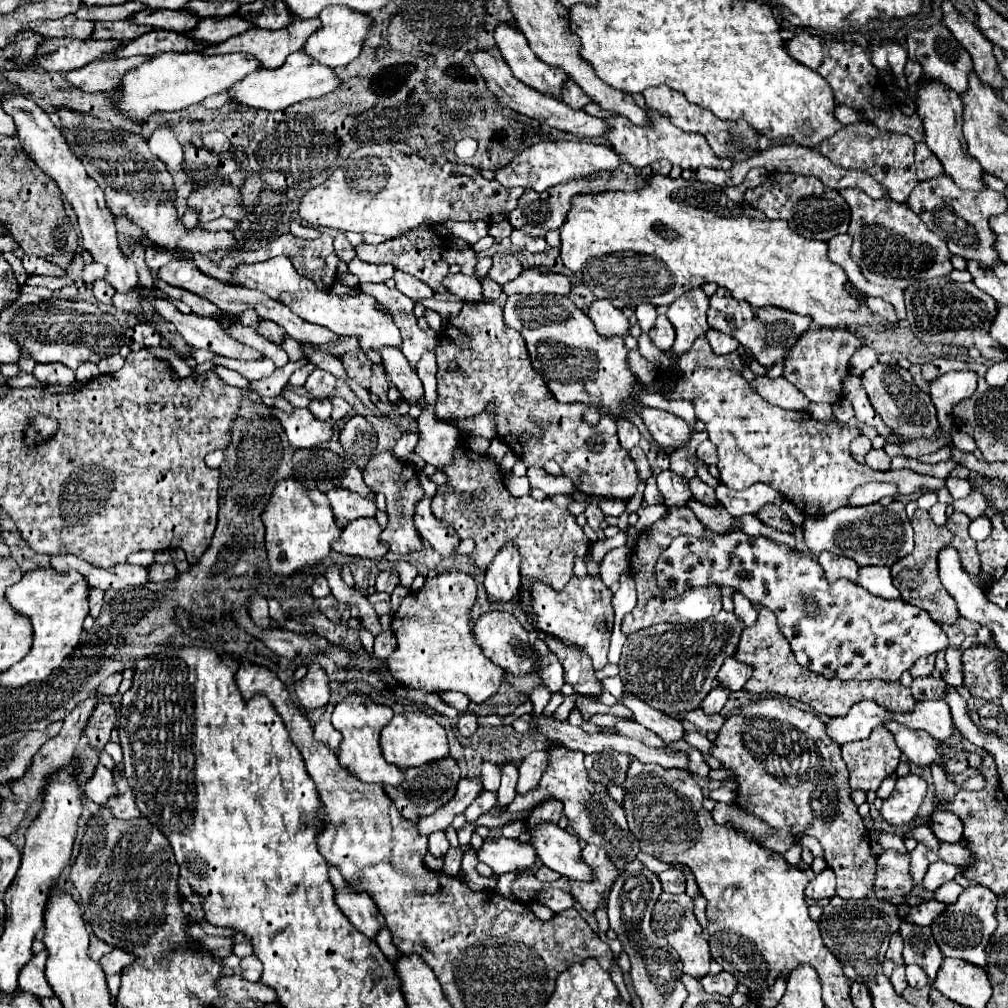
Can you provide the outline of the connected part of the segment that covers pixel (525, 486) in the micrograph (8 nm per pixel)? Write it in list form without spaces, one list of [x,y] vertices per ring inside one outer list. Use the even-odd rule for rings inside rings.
[[[509,475],[509,477],[505,479],[505,485],[507,485],[509,493],[511,493],[511,495],[515,495],[515,497],[529,495],[529,491],[531,491],[527,477],[515,477],[515,475]]]

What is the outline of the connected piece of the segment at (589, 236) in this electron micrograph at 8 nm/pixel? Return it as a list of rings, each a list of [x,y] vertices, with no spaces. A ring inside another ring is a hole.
[[[751,169],[747,173],[747,177],[743,179],[741,185],[713,185],[713,183],[701,183],[697,179],[671,179],[671,177],[665,177],[665,175],[655,175],[651,181],[649,181],[649,187],[647,189],[639,189],[639,191],[629,191],[629,193],[623,193],[623,191],[607,191],[607,193],[599,193],[599,195],[579,195],[575,197],[573,201],[573,207],[571,211],[567,213],[567,219],[561,227],[561,259],[565,263],[565,267],[569,267],[577,279],[591,289],[591,293],[599,299],[619,299],[619,301],[625,301],[627,305],[639,305],[639,303],[651,303],[651,305],[671,305],[679,295],[695,289],[695,287],[703,287],[705,283],[717,283],[719,287],[725,287],[731,291],[731,295],[737,299],[737,301],[747,301],[749,305],[753,307],[779,307],[779,309],[787,309],[787,311],[793,311],[797,315],[805,315],[805,317],[811,317],[819,327],[859,327],[859,325],[869,325],[877,331],[889,331],[893,329],[897,323],[899,323],[899,317],[895,315],[895,309],[891,303],[885,303],[881,297],[869,297],[865,293],[861,293],[861,299],[859,301],[857,297],[853,297],[845,285],[849,283],[845,271],[833,263],[829,259],[829,245],[825,241],[815,241],[815,239],[805,239],[801,235],[797,235],[785,221],[771,221],[767,219],[767,215],[763,215],[763,211],[759,209],[753,209],[747,199],[745,199],[745,191],[751,189],[751,187],[757,187],[759,183],[765,181],[765,175],[767,171],[765,169]]]

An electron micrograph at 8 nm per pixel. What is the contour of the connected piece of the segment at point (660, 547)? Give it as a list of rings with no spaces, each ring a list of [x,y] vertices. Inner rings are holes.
[[[667,507],[667,515],[663,515],[649,529],[639,533],[637,543],[633,545],[633,553],[631,553],[631,577],[635,581],[637,605],[631,613],[627,613],[623,617],[623,623],[621,623],[623,635],[629,637],[631,633],[637,633],[643,627],[651,627],[654,624],[663,623],[663,621],[673,625],[693,625],[693,623],[699,623],[703,617],[711,617],[721,611],[721,589],[717,589],[717,587],[693,588],[673,599],[663,601],[661,593],[658,592],[657,585],[655,585],[653,565],[655,565],[657,557],[669,547],[669,543],[677,535],[683,535],[683,533],[703,535],[701,531],[705,531],[705,527],[703,527],[703,523],[699,523],[699,519],[695,519],[695,513],[689,507]]]

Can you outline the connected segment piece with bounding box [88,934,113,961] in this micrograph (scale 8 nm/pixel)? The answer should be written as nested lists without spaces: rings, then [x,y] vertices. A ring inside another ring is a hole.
[[[92,934],[90,937],[89,947],[88,947],[88,955],[93,959],[93,961],[99,961],[103,955],[107,955],[113,947],[111,945],[105,945],[103,941],[99,941],[99,939],[95,939],[95,935]]]

